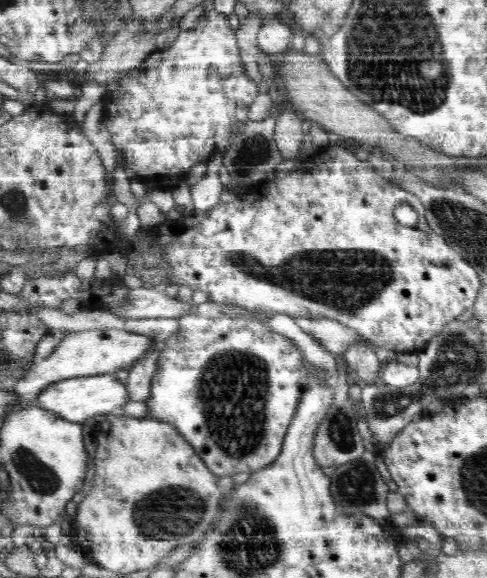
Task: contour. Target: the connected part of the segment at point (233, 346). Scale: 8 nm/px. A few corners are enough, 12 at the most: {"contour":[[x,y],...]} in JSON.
{"contour":[[192,303],[146,417],[217,478],[282,452],[310,375],[261,310]]}

